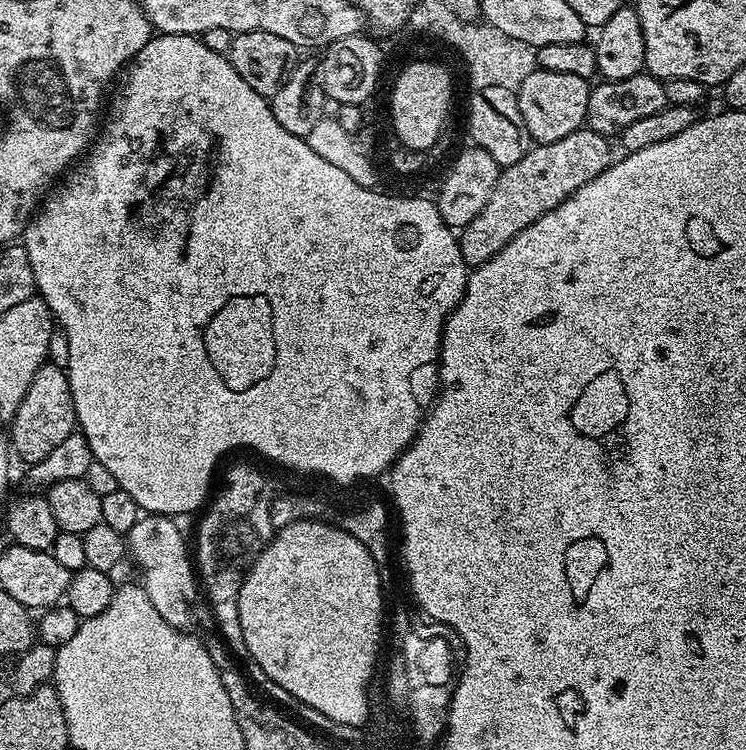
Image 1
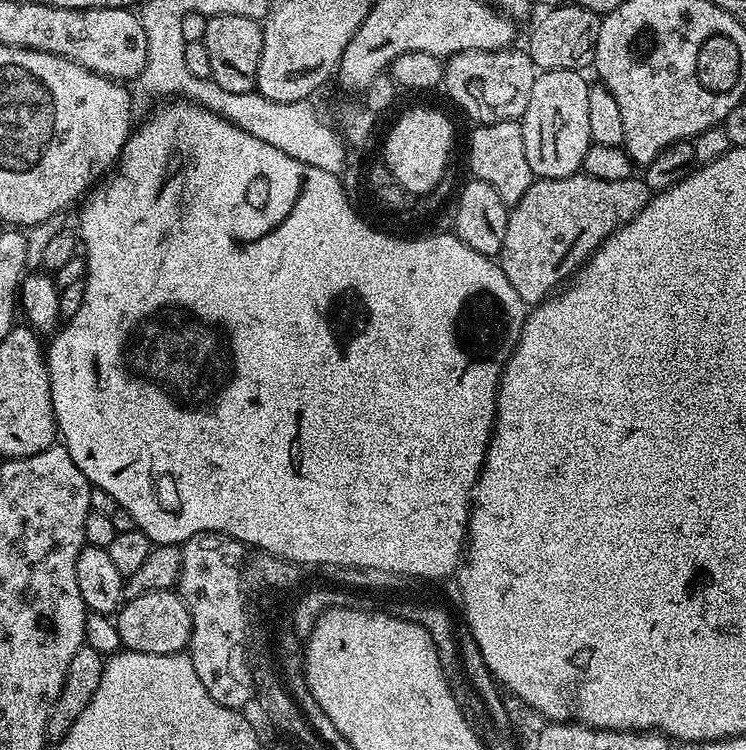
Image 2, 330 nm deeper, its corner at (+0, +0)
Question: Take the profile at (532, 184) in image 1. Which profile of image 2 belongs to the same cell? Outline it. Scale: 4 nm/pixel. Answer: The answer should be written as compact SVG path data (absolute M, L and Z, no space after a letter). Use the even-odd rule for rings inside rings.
M577 174L553 180L533 179L530 190L522 194L517 204L511 205L506 222L506 239L502 242L502 250L498 263L502 274L514 286L518 298L522 298L525 306L535 306L547 300L563 285L582 265L600 248L611 232L616 232L622 224L630 222L648 205L654 193L646 186L639 175L622 178L622 182L605 182L602 178Z

